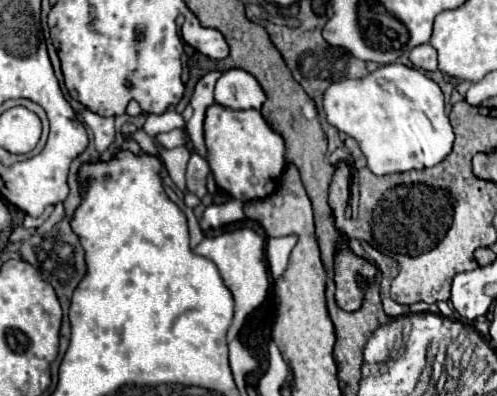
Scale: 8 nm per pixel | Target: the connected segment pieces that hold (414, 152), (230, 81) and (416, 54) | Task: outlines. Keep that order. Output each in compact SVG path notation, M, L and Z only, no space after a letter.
M388 64L362 80L334 82L324 92L324 112L334 128L360 144L368 168L378 176L432 168L452 152L454 132L444 110L442 90L416 68Z
M238 68L224 72L214 90L214 102L230 110L248 110L248 108L260 110L264 100L266 96L258 80L252 74Z
M420 44L416 48L412 48L410 52L410 62L416 66L416 68L422 68L422 70L438 70L438 54L434 52L434 48L430 44Z

